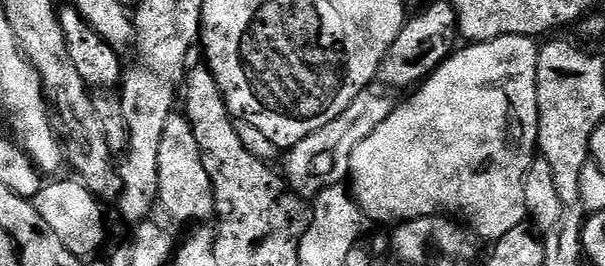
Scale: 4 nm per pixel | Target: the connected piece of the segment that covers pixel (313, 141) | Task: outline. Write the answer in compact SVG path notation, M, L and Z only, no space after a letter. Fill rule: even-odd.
M370 88L360 93L330 124L325 124L318 132L305 137L286 151L287 156L283 160L281 172L285 175L288 185L301 198L312 200L319 192L342 185L348 179L351 156L354 155L355 148L367 136L371 136L375 128L383 124L387 116L391 116L399 105L398 99L393 99L396 97L392 93L379 92Z

